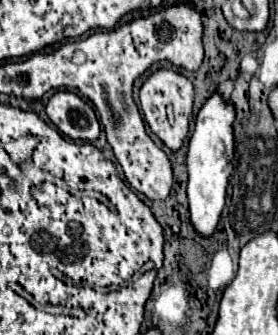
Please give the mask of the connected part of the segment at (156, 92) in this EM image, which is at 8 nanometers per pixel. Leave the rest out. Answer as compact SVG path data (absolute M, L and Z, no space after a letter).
M172 69L154 71L140 87L140 107L150 131L156 133L164 141L164 145L174 151L182 147L188 135L188 123L192 115L192 97L194 97L194 89L190 79L186 79L182 73L176 73Z

